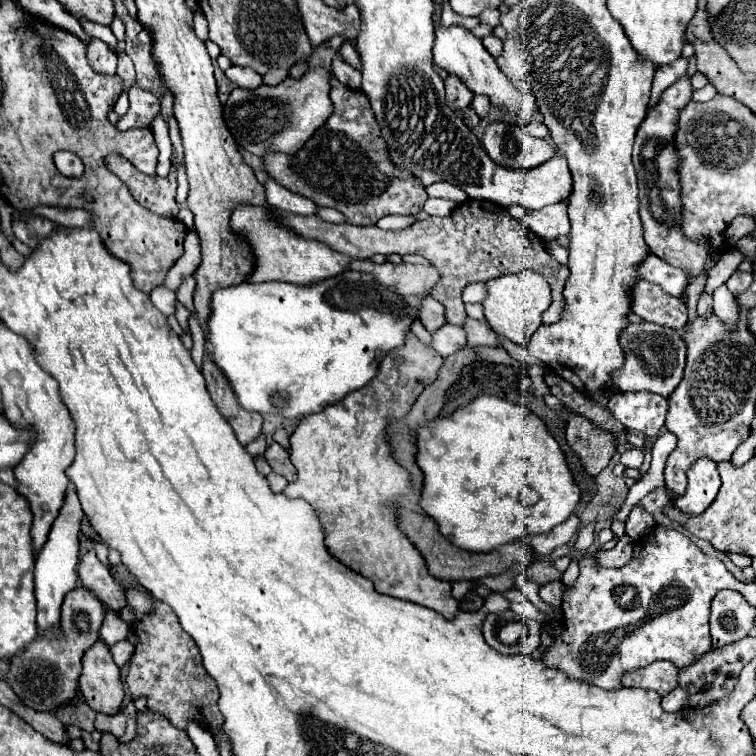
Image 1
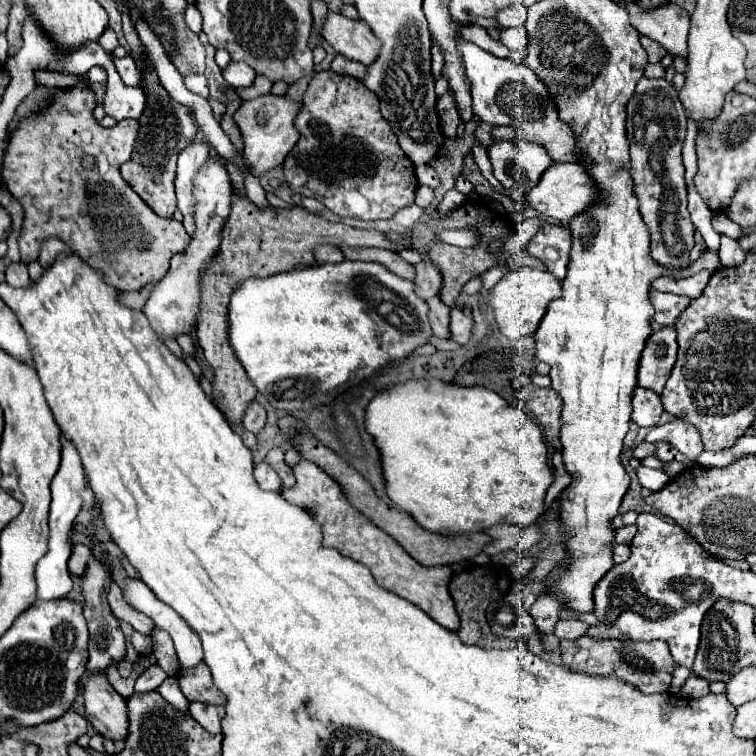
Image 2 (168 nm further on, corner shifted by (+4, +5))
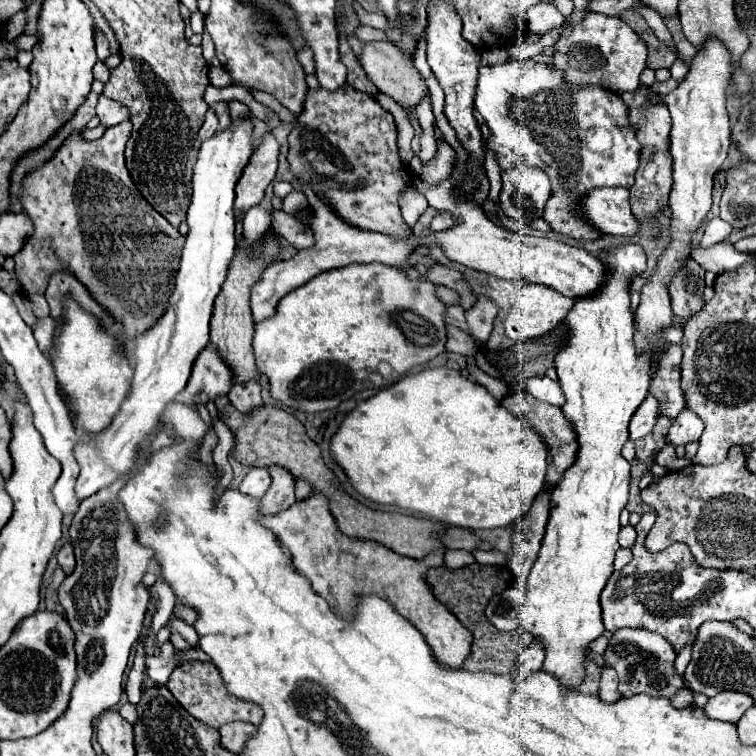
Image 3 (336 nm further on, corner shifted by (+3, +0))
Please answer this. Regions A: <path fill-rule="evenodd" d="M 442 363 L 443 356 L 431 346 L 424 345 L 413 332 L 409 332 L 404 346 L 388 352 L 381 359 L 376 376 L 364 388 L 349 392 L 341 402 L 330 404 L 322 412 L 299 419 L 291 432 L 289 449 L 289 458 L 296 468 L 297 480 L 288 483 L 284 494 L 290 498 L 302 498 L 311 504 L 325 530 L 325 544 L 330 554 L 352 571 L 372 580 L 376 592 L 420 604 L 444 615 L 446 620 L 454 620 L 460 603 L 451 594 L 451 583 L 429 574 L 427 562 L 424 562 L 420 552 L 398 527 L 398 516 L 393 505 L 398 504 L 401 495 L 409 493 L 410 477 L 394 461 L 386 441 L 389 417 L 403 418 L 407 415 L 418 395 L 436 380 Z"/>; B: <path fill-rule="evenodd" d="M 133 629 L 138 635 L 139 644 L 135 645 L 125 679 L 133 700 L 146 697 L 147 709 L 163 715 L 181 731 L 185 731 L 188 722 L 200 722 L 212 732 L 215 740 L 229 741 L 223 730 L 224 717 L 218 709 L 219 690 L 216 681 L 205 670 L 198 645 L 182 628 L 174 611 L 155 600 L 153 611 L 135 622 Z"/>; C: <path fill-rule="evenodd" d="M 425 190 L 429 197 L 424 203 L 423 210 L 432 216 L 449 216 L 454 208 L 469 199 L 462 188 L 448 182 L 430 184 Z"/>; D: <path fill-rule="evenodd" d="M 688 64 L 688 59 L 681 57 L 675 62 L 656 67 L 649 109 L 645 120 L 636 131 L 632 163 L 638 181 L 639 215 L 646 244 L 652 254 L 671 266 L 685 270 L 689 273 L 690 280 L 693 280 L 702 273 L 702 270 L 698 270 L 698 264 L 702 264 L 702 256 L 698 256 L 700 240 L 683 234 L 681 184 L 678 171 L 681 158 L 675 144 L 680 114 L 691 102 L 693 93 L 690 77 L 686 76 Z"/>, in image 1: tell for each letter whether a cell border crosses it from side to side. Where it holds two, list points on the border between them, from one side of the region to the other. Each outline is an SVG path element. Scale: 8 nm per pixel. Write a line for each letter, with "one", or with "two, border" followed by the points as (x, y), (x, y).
A: one
B: one
C: two, border (428, 197), (451, 199), (458, 204)
D: two, border (685, 75), (676, 79), (659, 96), (656, 103), (649, 107)

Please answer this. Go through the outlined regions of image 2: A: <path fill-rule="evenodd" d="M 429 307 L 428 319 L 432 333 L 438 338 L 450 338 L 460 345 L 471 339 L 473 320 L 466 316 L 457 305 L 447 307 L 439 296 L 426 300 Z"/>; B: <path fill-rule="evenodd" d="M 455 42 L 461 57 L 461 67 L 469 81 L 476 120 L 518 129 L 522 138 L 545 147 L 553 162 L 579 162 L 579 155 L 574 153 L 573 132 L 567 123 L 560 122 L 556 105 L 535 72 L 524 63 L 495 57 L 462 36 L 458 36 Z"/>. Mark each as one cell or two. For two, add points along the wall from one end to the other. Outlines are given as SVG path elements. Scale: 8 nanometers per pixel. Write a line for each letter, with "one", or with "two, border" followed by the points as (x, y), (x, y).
A: two, border (451, 308), (448, 319), (450, 337)
B: one

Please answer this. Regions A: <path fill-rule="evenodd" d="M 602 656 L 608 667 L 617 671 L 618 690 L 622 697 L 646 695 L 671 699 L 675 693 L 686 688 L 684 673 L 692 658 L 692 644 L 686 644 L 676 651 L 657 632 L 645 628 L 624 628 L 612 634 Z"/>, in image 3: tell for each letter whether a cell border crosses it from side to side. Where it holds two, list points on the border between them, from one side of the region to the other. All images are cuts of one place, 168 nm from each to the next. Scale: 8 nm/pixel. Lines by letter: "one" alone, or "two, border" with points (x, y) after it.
A: two, border (676, 651), (673, 665), (675, 670), (683, 675)

